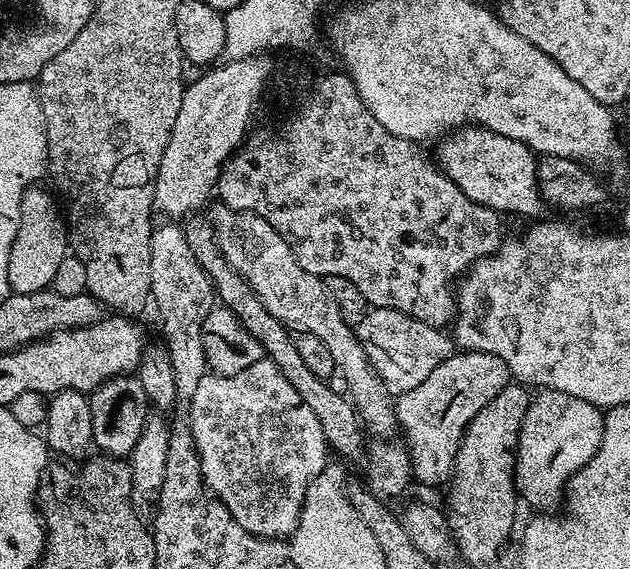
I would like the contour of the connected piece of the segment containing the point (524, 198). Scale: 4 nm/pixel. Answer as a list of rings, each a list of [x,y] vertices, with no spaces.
[[[467,125],[439,138],[436,162],[447,177],[480,205],[499,213],[519,211],[522,215],[538,215],[544,208],[538,189],[538,159],[535,152],[512,137],[492,133],[486,127]]]

